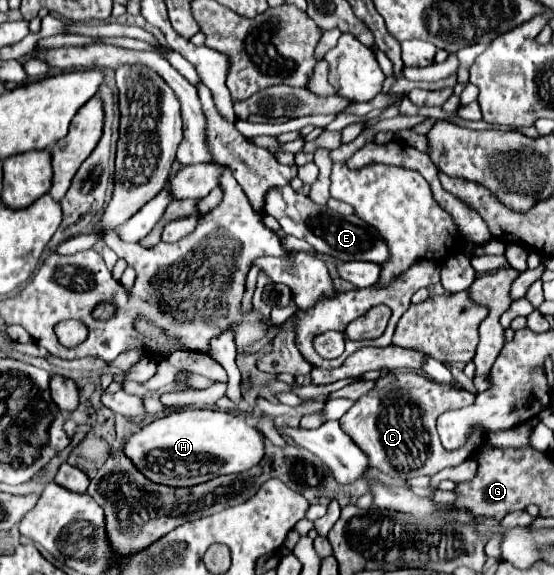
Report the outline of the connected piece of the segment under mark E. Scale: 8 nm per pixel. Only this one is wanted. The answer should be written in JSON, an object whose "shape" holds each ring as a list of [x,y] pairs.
{"shape":[[[289,185],[281,189],[271,189],[267,193],[265,211],[279,221],[283,233],[307,241],[321,255],[329,255],[339,261],[387,261],[387,245],[383,245],[379,233],[375,233],[375,229],[371,229],[365,221],[359,221],[359,217],[355,215],[339,215],[327,205],[317,205],[309,197],[293,191]]]}

